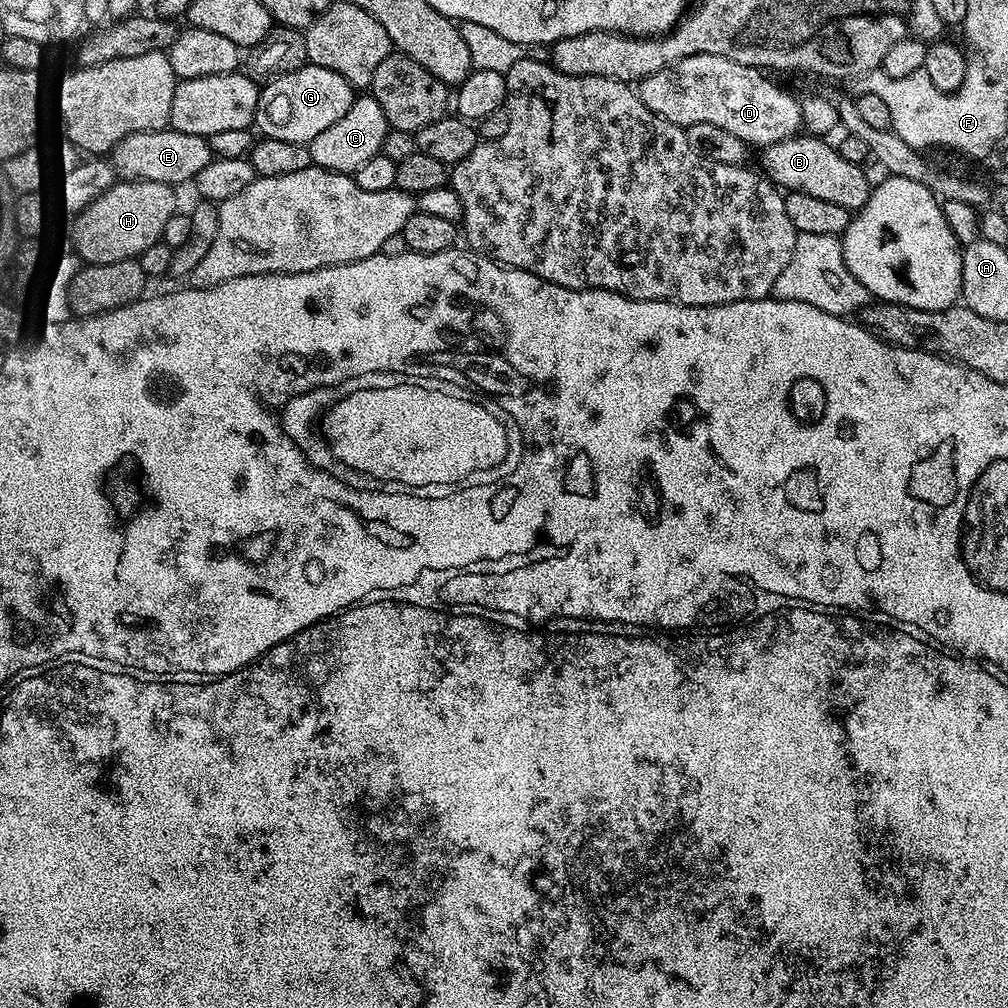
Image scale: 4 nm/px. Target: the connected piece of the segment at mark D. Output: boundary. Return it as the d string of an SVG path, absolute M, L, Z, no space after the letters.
M691 55L690 58L684 58L672 67L663 68L656 74L644 77L639 81L637 92L650 110L680 127L710 123L738 136L748 146L756 144L758 148L765 148L774 142L799 135L803 127L799 99L796 100L766 76L769 75L761 69L743 66L721 55Z

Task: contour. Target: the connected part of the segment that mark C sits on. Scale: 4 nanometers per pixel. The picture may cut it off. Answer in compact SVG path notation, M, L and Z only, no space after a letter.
M360 94L353 99L350 110L334 122L327 130L322 130L318 138L309 142L310 158L313 165L331 172L354 174L358 166L370 162L370 158L381 155L384 150L384 139L389 131L386 114L382 114L382 106L371 94Z

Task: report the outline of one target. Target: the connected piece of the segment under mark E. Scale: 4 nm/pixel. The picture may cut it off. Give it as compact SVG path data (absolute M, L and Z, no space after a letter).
M175 130L136 132L114 149L114 157L124 170L124 176L133 180L149 180L173 186L195 181L196 175L214 159L212 145L203 136Z

